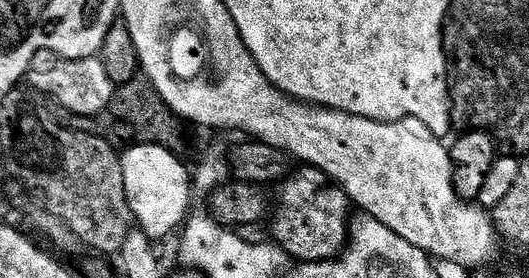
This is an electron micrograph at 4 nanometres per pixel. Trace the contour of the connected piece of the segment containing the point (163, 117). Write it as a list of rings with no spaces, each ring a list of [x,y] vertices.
[[[137,76],[134,82],[129,82],[126,86],[118,85],[113,91],[111,104],[107,104],[107,108],[96,115],[96,122],[96,133],[114,148],[158,146],[170,150],[182,160],[189,160],[193,154],[193,142],[185,131],[186,123],[162,100],[159,92],[155,92],[155,88],[144,76]]]

